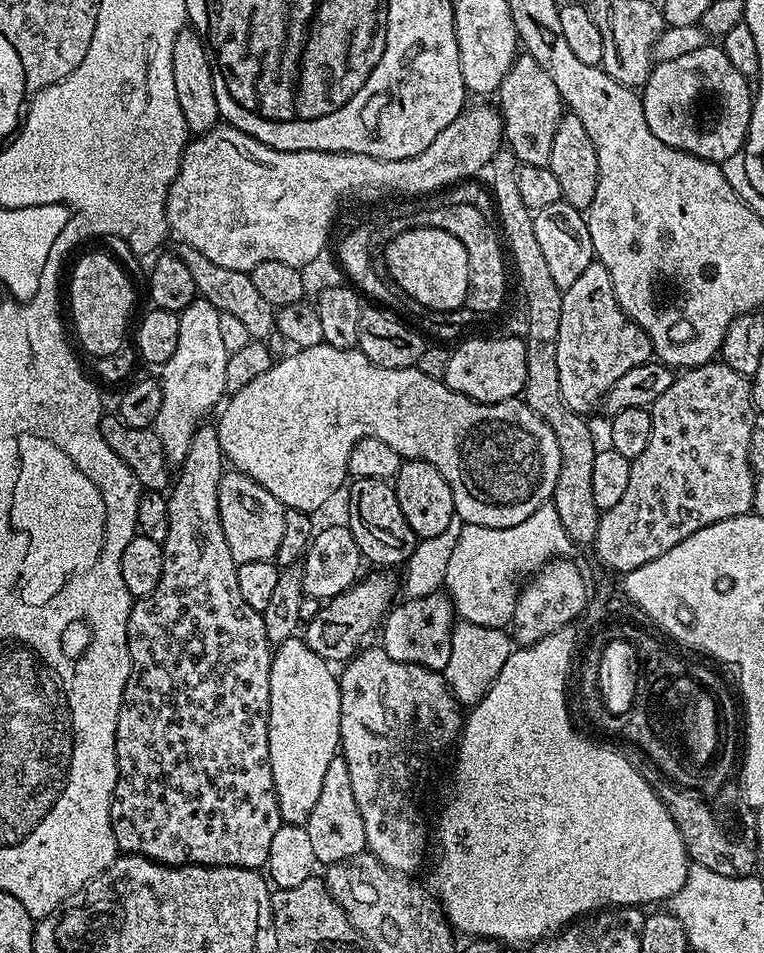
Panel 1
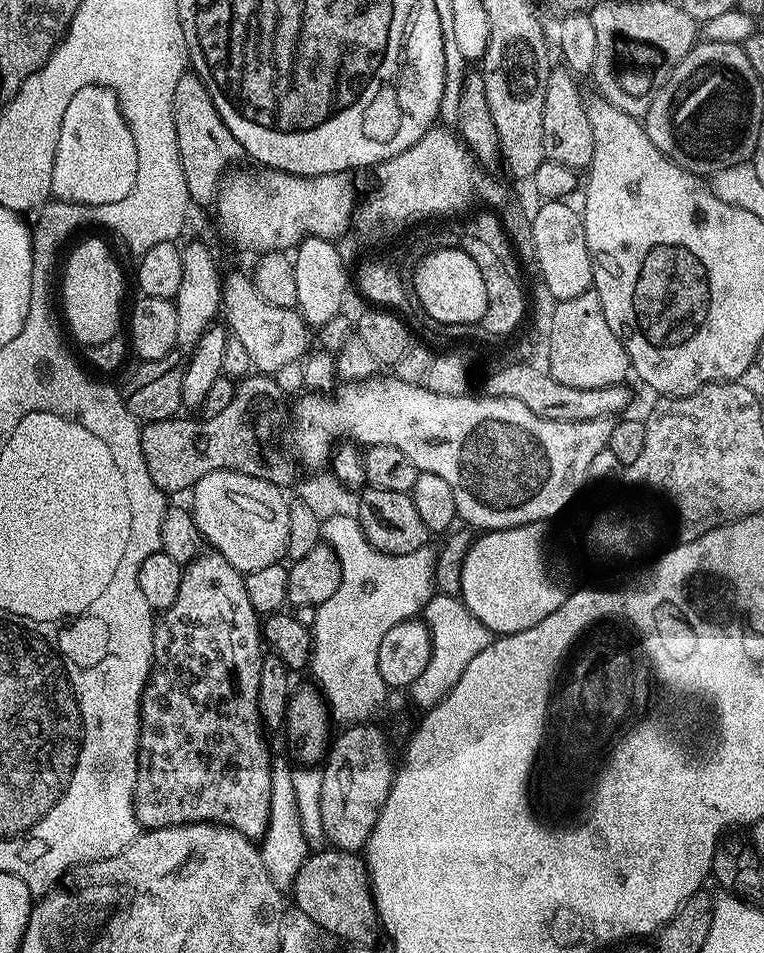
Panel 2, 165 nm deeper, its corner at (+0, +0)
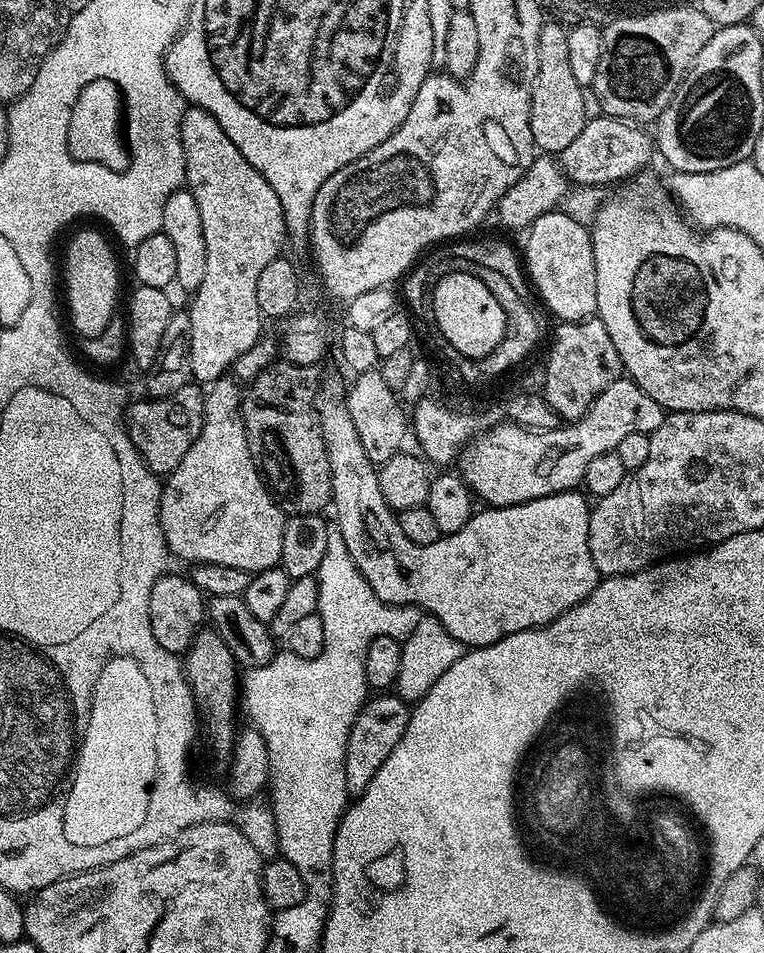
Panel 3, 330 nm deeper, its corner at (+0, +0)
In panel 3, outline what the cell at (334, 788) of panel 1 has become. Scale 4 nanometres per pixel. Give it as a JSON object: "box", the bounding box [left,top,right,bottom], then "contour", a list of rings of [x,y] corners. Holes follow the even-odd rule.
{"box":[346,694,409,794],"contour":[[[396,694],[373,695],[360,709],[346,746],[346,786],[349,793],[359,794],[366,790],[366,786],[370,786],[370,778],[378,774],[382,762],[390,758],[402,734],[406,734],[409,715],[409,705]]]}

